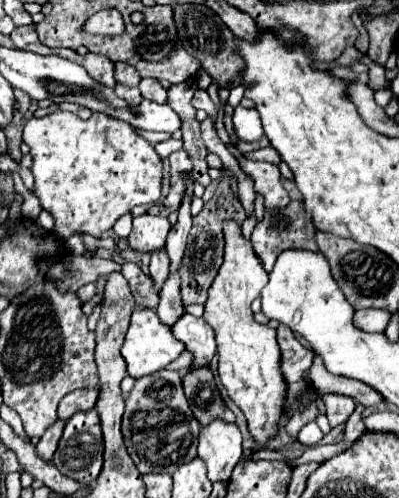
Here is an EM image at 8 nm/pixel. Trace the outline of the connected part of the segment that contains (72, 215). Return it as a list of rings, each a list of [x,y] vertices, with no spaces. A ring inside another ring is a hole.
[[[54,111],[46,117],[32,117],[24,125],[24,143],[30,147],[34,159],[32,173],[36,179],[36,197],[42,209],[54,217],[56,237],[68,241],[72,235],[108,235],[112,225],[132,207],[144,203],[156,203],[162,189],[162,159],[154,147],[132,129],[132,125],[106,117],[102,113],[92,113],[88,121],[82,121],[70,111]]]

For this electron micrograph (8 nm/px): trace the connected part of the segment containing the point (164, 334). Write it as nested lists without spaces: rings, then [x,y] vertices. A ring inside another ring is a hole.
[[[138,307],[134,309],[132,319],[130,319],[130,327],[126,331],[126,339],[122,345],[122,357],[126,361],[130,377],[140,379],[144,375],[160,371],[168,363],[172,363],[182,351],[184,351],[184,345],[178,339],[174,339],[172,329],[158,319],[154,309],[138,309]]]

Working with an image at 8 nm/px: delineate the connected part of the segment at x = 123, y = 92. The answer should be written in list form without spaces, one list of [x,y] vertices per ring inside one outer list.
[[[116,83],[114,91],[116,91],[118,97],[122,97],[124,101],[128,101],[130,105],[138,105],[142,101],[142,95],[140,95],[140,89],[138,87],[124,87],[124,85]]]

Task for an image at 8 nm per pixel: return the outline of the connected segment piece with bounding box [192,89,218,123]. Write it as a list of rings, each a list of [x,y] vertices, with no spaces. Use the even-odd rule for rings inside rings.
[[[198,89],[196,95],[194,95],[194,99],[192,99],[192,105],[194,105],[196,109],[204,109],[204,111],[208,113],[208,117],[212,117],[212,121],[216,123],[216,119],[218,119],[218,107],[214,105],[214,101],[208,97],[206,91]]]

